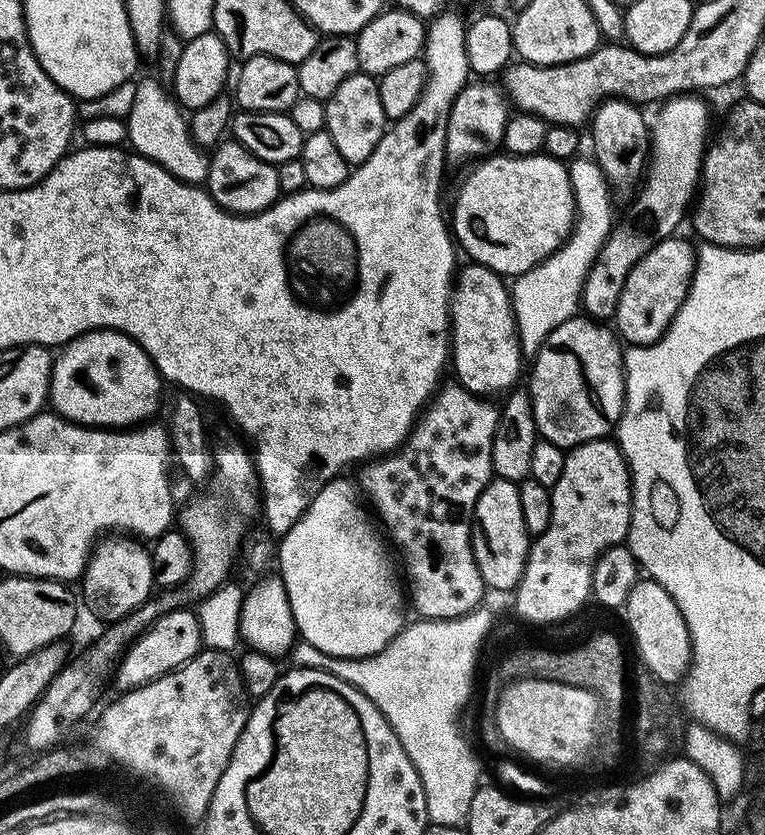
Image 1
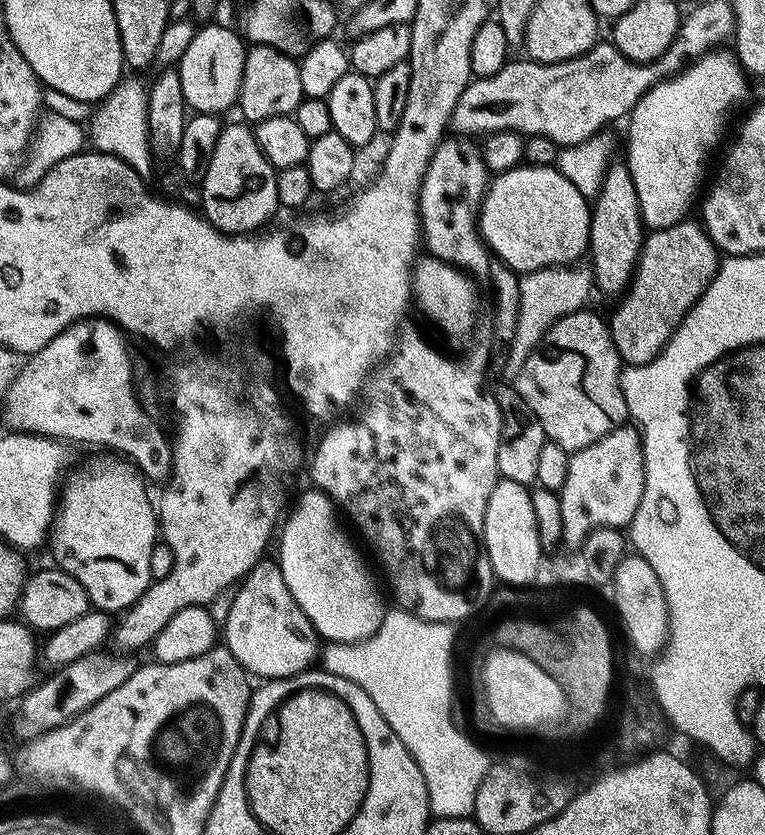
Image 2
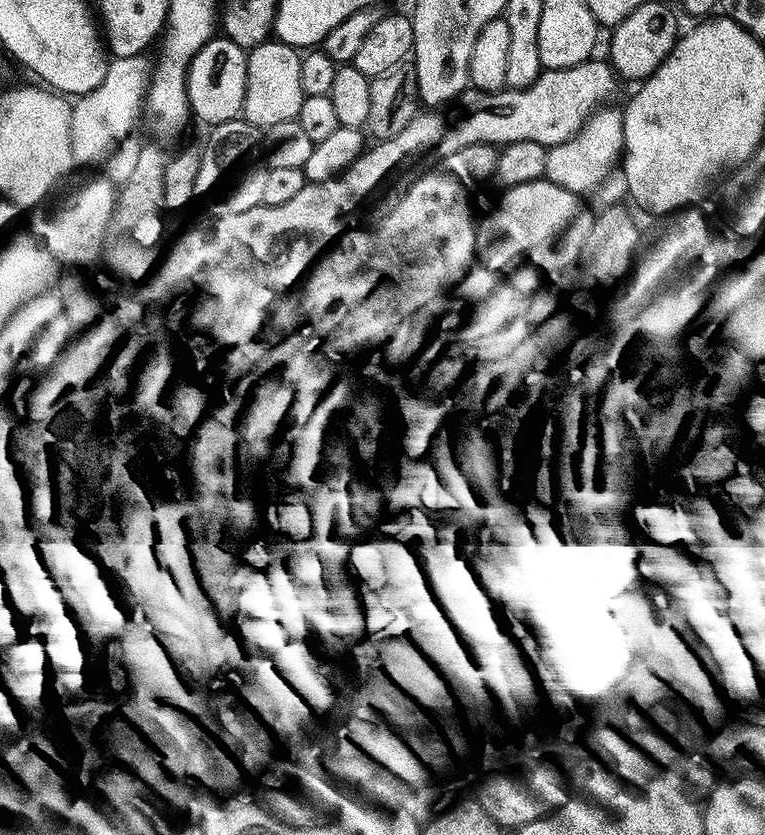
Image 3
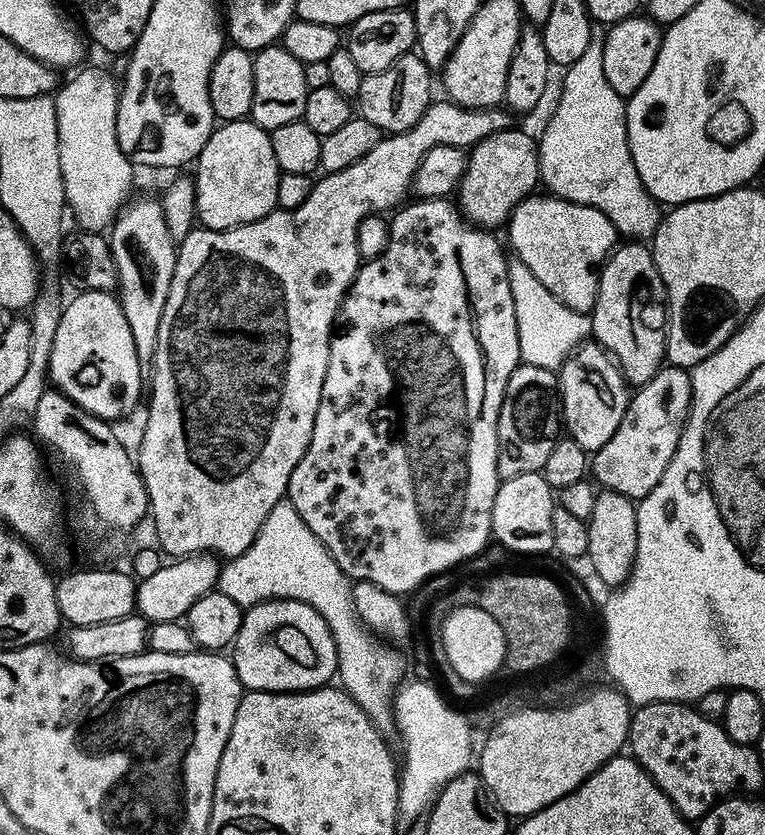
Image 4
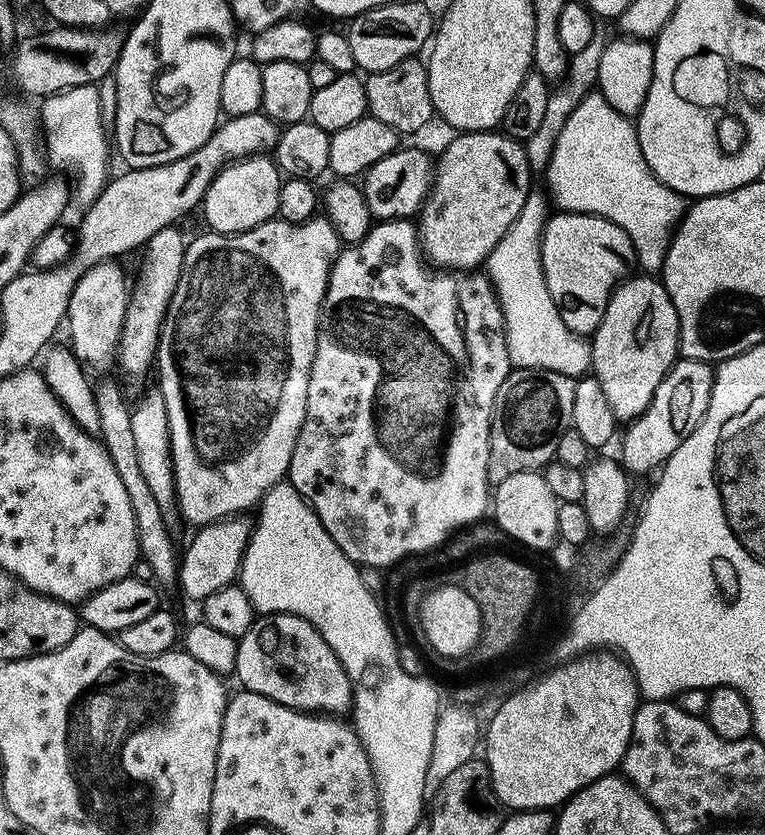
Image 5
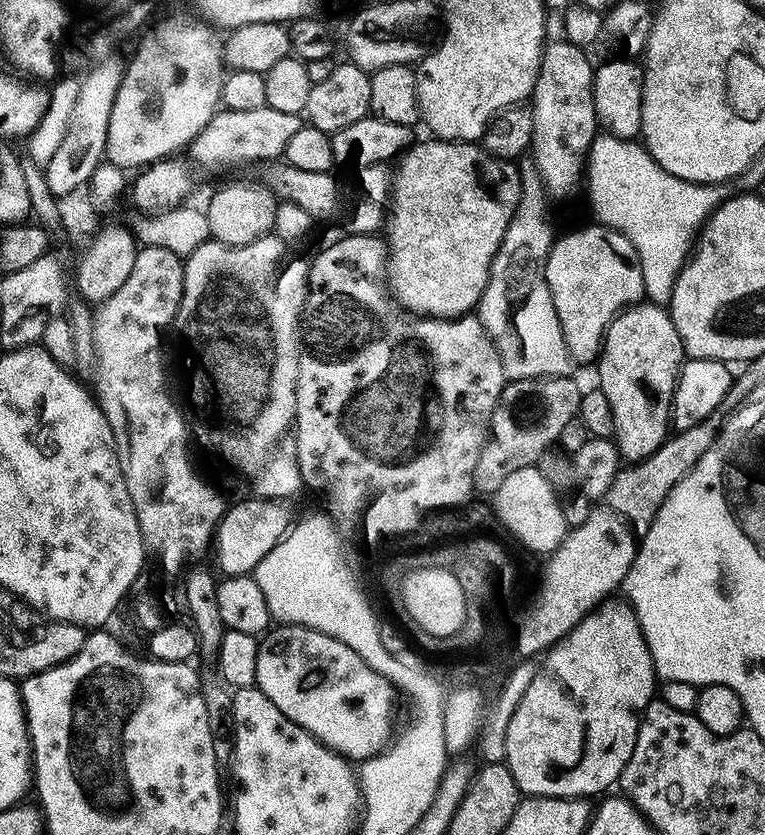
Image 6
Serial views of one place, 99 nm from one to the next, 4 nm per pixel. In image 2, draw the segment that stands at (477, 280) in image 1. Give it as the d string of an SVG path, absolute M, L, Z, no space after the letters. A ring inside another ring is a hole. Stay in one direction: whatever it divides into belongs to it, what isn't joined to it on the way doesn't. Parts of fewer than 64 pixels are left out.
M424 254L413 264L412 290L417 306L419 304L448 335L464 338L473 332L480 310L481 289L469 273L431 254Z

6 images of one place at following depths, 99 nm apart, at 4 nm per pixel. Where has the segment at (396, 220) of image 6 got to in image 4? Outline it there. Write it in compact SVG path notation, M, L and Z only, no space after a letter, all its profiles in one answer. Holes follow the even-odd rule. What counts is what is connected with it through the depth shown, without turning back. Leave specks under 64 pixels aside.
M509 126L503 132L495 132L486 138L482 138L477 144L472 145L467 153L468 164L460 179L458 189L458 207L465 220L484 230L496 230L511 217L512 211L523 200L528 199L537 191L541 183L540 178L540 149L535 139L531 140L524 132L519 132L515 126Z

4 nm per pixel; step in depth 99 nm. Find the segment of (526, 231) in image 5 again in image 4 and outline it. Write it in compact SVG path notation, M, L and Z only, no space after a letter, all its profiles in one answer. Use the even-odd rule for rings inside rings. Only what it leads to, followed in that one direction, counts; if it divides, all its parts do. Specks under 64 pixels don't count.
M519 258L509 261L507 277L512 283L514 294L521 361L543 368L559 369L560 365L572 355L577 345L591 335L591 315L570 310L565 304L558 302Z

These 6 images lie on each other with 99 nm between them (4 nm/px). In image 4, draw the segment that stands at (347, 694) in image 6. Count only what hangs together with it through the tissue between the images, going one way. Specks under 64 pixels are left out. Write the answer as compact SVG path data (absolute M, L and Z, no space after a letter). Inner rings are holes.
M270 600L266 602L261 602L255 606L249 607L241 617L241 624L239 628L239 634L236 635L235 640L232 644L232 651L230 659L233 664L236 665L236 673L240 679L241 685L245 689L254 692L310 692L313 688L323 688L329 683L328 680L337 675L338 665L336 663L337 650L333 636L327 626L327 622L323 619L321 614L317 612L313 607L306 603L301 603L300 601L292 600Z

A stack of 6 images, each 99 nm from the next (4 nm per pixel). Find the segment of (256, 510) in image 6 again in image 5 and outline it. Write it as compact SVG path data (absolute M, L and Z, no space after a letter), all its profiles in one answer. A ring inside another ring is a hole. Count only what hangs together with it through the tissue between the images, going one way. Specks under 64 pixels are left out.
M227 517L213 524L201 525L179 563L178 588L185 596L202 602L216 590L225 588L238 577L254 524L249 517Z

